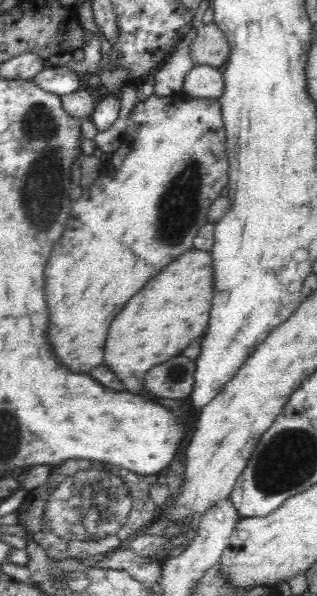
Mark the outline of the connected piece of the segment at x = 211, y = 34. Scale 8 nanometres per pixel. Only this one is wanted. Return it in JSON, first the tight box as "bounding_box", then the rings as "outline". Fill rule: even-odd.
{"bounding_box":[190,22,230,70],"outline":[[[214,22],[202,25],[190,45],[193,65],[210,65],[221,70],[229,55],[230,45],[219,26]]]}

